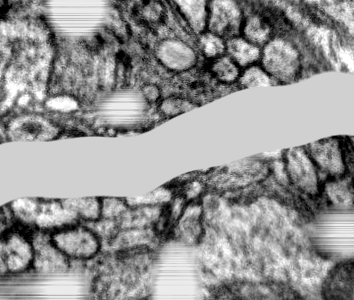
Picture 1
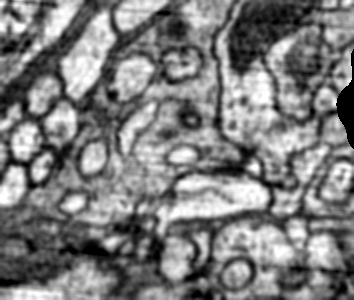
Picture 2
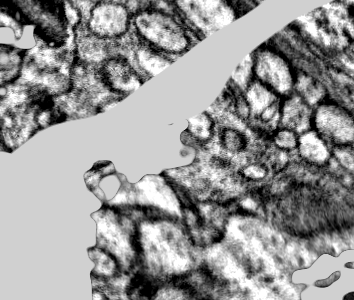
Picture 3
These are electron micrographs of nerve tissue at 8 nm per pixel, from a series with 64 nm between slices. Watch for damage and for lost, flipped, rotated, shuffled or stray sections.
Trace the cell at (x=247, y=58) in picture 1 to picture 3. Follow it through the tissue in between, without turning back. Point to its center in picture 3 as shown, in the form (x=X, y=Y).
(x=295, y=117)

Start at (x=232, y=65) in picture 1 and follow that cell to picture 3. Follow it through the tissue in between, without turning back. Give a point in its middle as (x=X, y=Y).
(x=284, y=139)

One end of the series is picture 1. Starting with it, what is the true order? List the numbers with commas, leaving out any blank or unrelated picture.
1, 2, 3

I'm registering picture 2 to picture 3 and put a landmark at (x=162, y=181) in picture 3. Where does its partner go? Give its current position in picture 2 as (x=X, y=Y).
(x=162, y=206)

